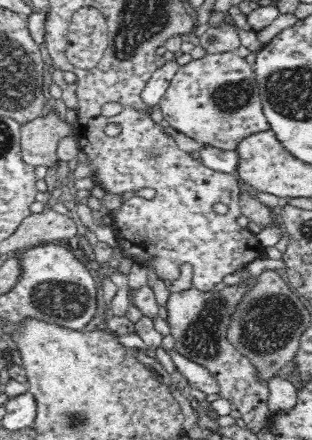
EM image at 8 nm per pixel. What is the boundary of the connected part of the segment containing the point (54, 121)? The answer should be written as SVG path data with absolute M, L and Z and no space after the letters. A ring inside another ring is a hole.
M56 113L21 124L21 155L30 166L53 168L57 163L56 146L61 138L73 136L73 124L60 120Z

